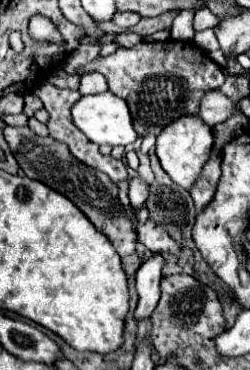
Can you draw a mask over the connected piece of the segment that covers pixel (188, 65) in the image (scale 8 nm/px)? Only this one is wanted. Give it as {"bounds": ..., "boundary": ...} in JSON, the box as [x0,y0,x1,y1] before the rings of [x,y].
{"bounds":[78,40,224,138],"boundary":[[[168,40],[168,42],[140,42],[132,48],[118,48],[114,54],[93,60],[78,69],[78,74],[84,74],[88,70],[100,70],[108,80],[108,90],[124,100],[138,98],[140,96],[140,108],[130,108],[132,124],[136,128],[136,134],[140,138],[154,134],[158,136],[162,128],[166,128],[172,120],[178,120],[180,116],[194,116],[200,110],[200,102],[206,92],[218,90],[224,84],[224,72],[222,68],[196,44],[182,42],[182,40]]]}

